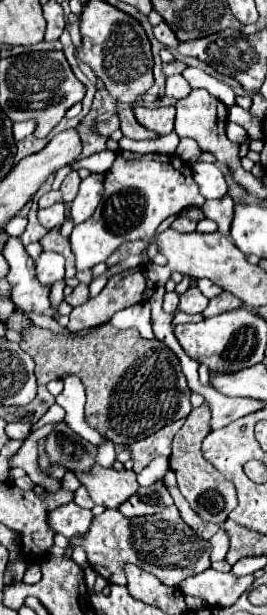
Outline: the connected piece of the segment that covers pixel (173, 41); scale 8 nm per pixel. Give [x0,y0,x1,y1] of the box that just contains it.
[153,23,179,49]

